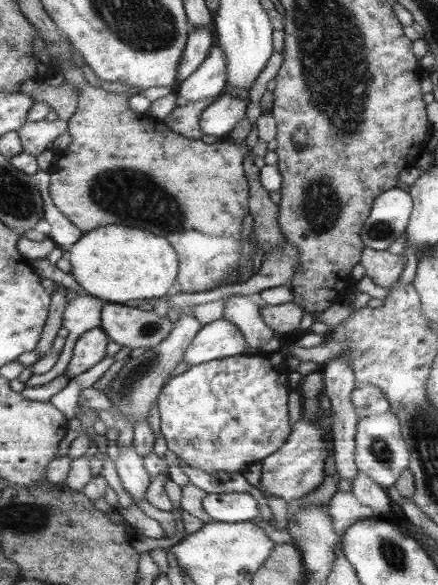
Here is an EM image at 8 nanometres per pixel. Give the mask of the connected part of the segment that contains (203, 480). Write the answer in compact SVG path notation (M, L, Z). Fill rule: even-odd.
M176 460L175 464L180 467L182 473L188 477L189 482L202 489L204 493L230 493L247 492L254 497L254 503L258 506L258 517L270 520L270 509L268 509L264 494L256 486L250 485L242 476L241 472L228 473L226 471L204 472L188 466L182 460Z

